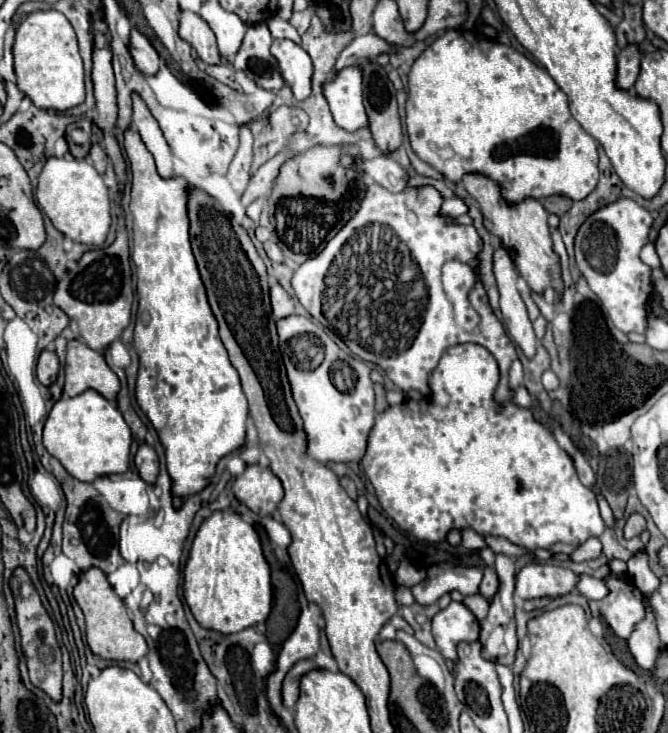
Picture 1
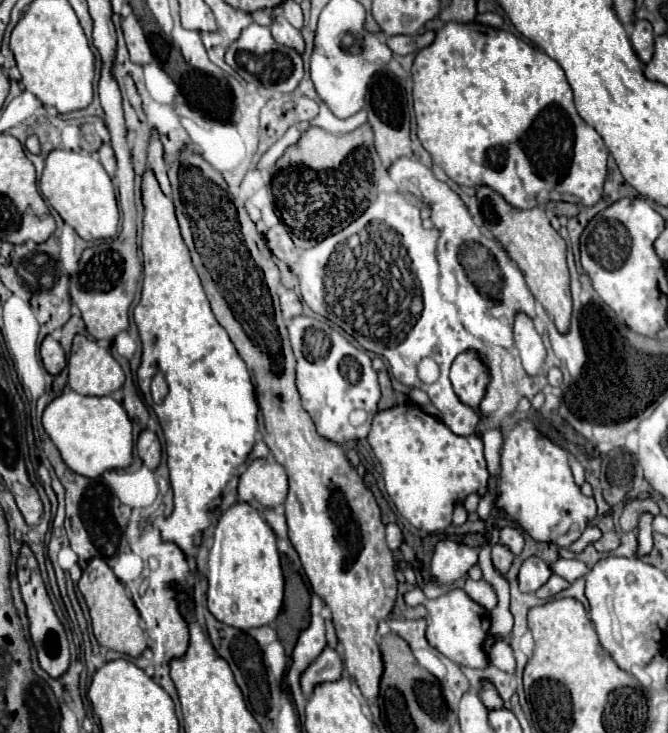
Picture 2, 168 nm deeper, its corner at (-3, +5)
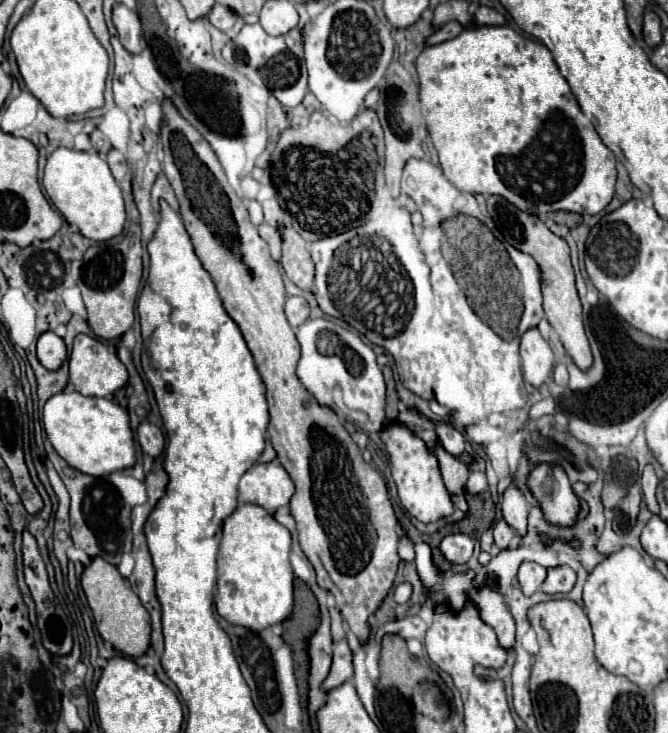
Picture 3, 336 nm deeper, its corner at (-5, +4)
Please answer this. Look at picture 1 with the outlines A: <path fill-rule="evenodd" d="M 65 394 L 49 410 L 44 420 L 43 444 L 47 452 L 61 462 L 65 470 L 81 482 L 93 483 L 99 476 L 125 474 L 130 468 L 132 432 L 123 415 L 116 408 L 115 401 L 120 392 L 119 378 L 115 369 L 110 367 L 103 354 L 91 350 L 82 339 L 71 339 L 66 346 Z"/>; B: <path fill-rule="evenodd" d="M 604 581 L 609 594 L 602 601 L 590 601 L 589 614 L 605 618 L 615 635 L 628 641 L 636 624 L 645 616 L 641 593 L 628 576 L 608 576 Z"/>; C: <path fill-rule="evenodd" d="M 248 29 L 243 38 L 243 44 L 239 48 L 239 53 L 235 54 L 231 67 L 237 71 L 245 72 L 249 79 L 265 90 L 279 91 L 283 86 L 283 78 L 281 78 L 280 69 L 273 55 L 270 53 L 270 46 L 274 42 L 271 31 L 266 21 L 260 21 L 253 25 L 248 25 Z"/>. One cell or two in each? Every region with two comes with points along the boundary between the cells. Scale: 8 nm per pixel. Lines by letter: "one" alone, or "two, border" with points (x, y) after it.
A: two, border (64, 394), (68, 396), (76, 395), (90, 388), (114, 402)
B: one
C: one

